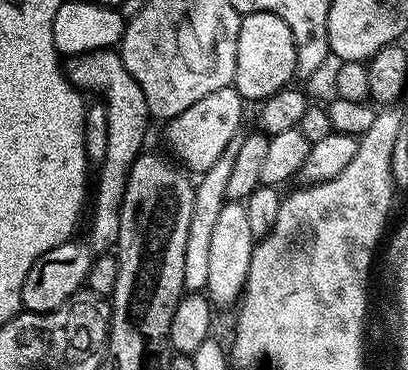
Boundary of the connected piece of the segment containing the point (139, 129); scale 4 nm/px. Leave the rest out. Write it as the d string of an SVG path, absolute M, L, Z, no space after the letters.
M99 49L94 53L80 53L78 57L68 58L63 68L66 77L78 89L102 89L105 92L103 103L107 107L107 155L99 162L101 174L97 177L97 198L91 201L93 222L89 225L89 241L70 239L59 247L48 249L39 259L35 259L35 263L31 263L27 279L23 279L21 304L31 313L52 313L64 305L76 294L73 292L77 288L85 285L93 260L116 246L119 239L119 215L129 172L146 148L145 136L151 124L143 87L139 87L131 71L127 71L120 52Z

